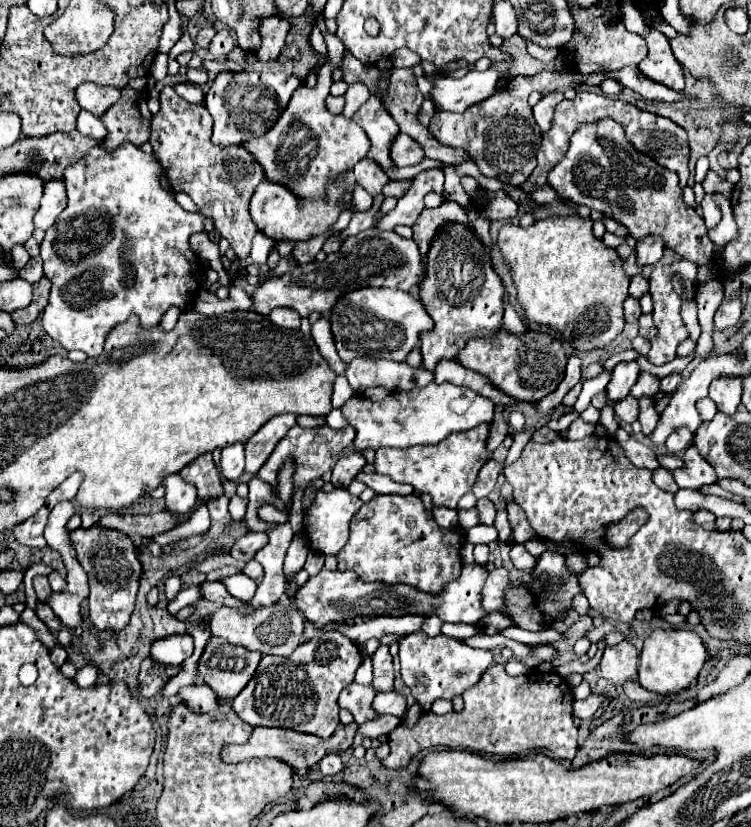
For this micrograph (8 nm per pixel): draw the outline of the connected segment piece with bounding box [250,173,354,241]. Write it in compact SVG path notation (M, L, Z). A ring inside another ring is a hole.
M348 173L340 179L340 183L332 183L332 187L328 187L326 201L304 203L304 207L300 207L300 203L296 203L296 197L288 195L288 191L284 191L284 187L264 181L264 183L260 183L260 187L256 189L256 193L250 201L250 215L252 215L252 221L256 223L256 227L274 241L280 241L280 239L306 241L306 239L312 239L312 237L318 237L326 231L330 231L332 223L338 219L338 213L340 213L340 207L336 207L336 199L340 199L340 195L344 195L344 191L352 191L352 189L354 189L354 181L352 181L352 173Z

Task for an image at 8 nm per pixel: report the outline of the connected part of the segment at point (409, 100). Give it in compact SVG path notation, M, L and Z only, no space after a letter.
M392 69L390 71L390 81L388 81L388 89L386 93L382 95L382 103L384 107L388 109L388 113L394 117L394 121L398 123L400 131L404 131L406 135L410 135L416 143L420 143L420 147L424 149L424 155L430 157L430 159L436 159L436 161L442 161L442 163L452 163L452 165L460 165L462 161L468 159L468 155L464 155L464 151L456 151L454 147L448 147L448 145L442 145L438 139L434 139L430 135L430 131L418 121L418 111L420 111L420 105L424 101L424 95L420 93L418 89L418 83L416 83L416 77L410 69Z

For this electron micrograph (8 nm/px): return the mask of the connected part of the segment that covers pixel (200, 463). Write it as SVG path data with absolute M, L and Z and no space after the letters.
M204 453L198 459L194 459L190 465L186 465L180 471L180 477L194 483L198 489L198 497L202 497L202 499L210 501L224 493L222 485L220 485L218 469L212 461L212 453Z

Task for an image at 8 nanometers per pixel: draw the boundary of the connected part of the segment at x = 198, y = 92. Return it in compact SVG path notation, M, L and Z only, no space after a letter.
M192 83L176 85L176 93L190 103L204 103L204 97L206 97L206 93L198 85L192 85Z

